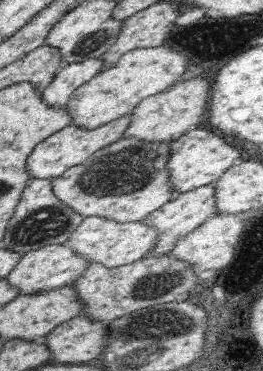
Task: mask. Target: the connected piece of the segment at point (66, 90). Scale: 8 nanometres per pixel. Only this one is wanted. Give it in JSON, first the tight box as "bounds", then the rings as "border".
{"bounds":[43,57,105,105],"border":[[[91,57],[72,63],[67,62],[48,86],[43,88],[43,95],[53,105],[68,104],[77,88],[104,70],[105,59],[103,57]]]}

